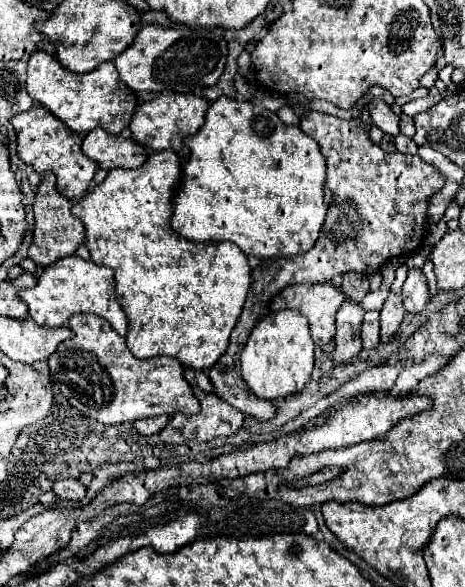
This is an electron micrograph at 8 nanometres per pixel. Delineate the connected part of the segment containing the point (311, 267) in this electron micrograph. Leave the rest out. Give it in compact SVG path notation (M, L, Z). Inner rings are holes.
M307 111L303 113L299 127L321 145L321 153L327 161L327 187L333 193L331 205L327 209L327 219L311 251L293 259L267 259L253 271L249 297L231 333L229 349L221 361L209 369L209 379L217 397L241 413L253 415L257 419L271 419L275 415L275 407L273 403L257 399L239 377L239 353L251 329L263 317L267 317L271 297L291 283L327 283L333 277L345 275L349 271L371 275L377 273L387 259L413 253L421 247L421 237L425 237L429 199L445 183L441 181L441 175L437 175L437 171L419 155L385 153L379 145L369 141L367 131L355 121ZM265 275L273 275L273 283L271 279L265 279Z

